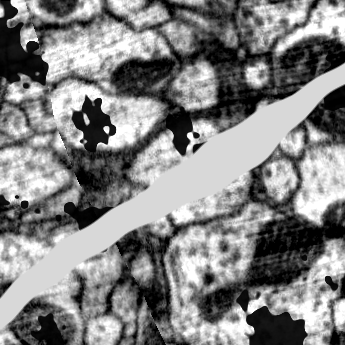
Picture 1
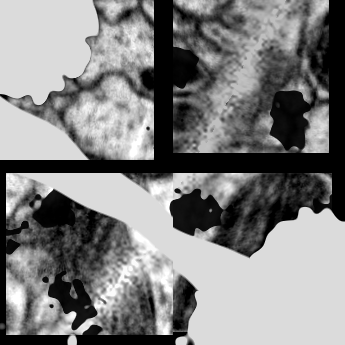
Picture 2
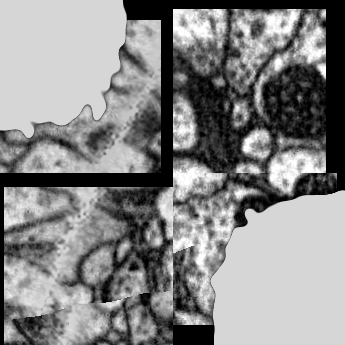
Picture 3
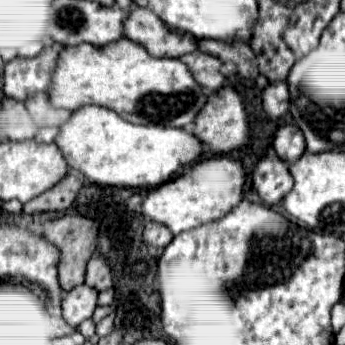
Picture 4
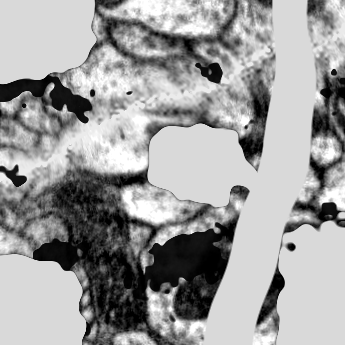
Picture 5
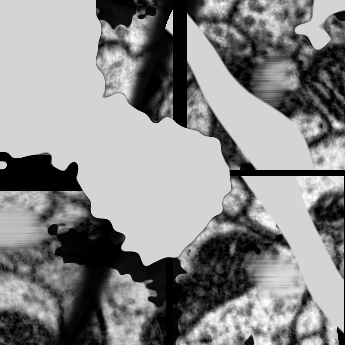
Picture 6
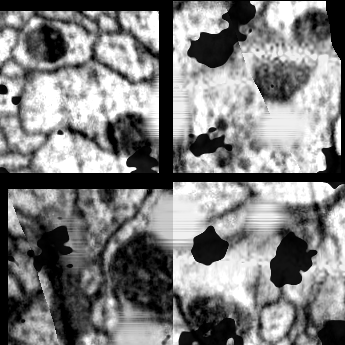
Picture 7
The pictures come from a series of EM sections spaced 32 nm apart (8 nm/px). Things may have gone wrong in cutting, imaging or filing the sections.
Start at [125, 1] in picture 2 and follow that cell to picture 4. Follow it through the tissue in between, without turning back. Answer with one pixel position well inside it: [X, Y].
[70, 22]

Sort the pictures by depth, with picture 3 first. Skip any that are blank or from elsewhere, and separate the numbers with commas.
3, 7, 1, 4, 6, 5, 2

